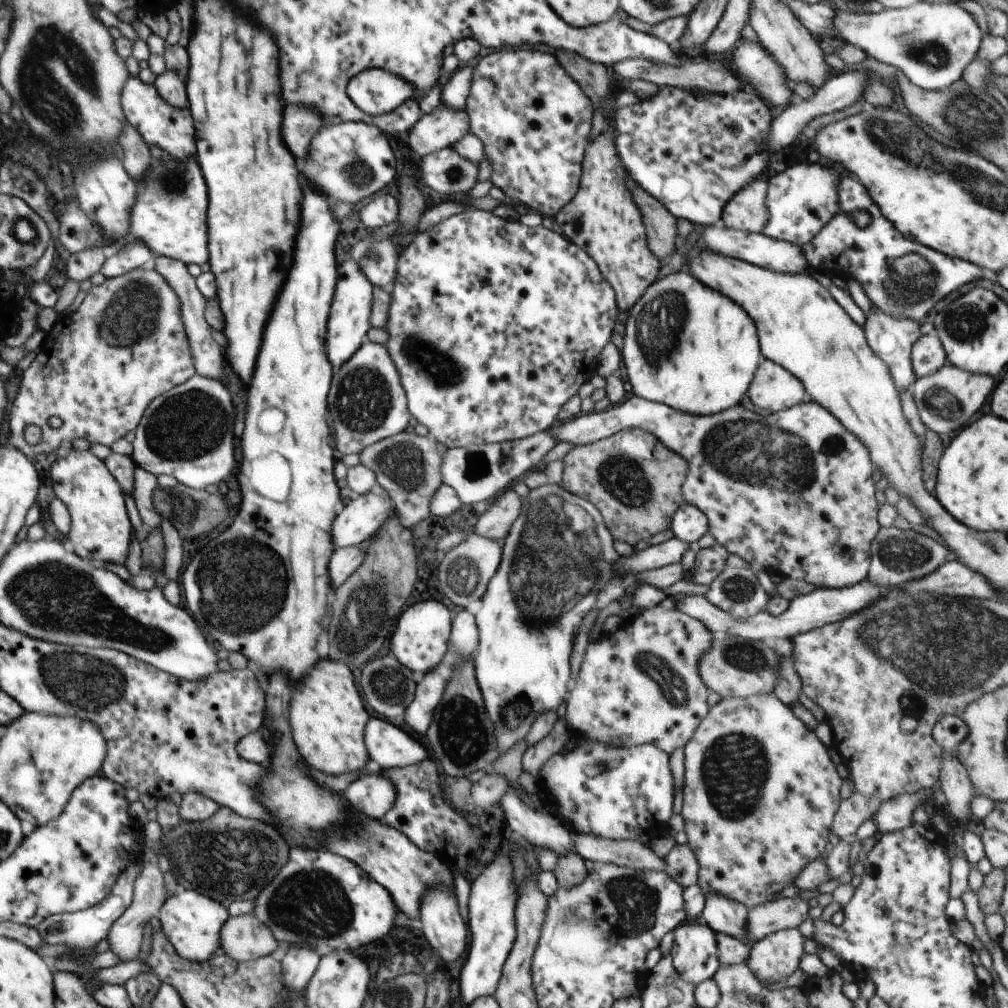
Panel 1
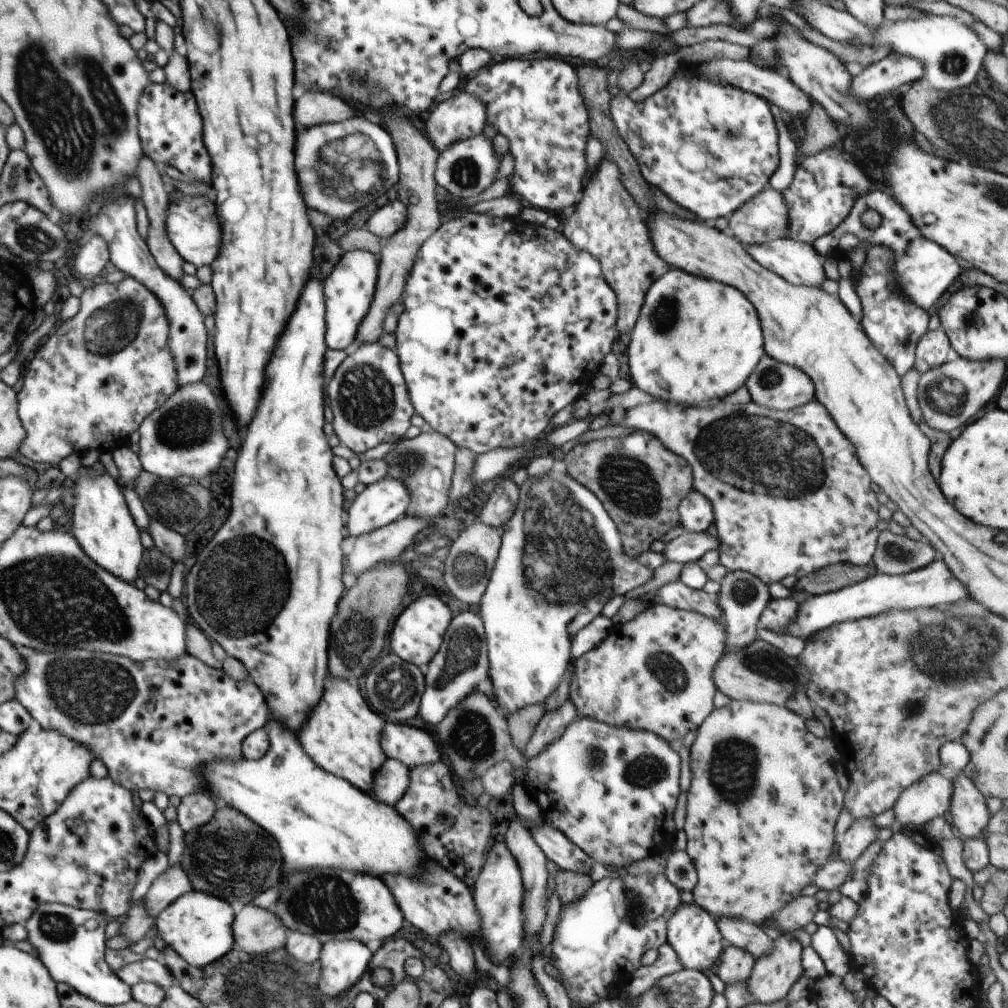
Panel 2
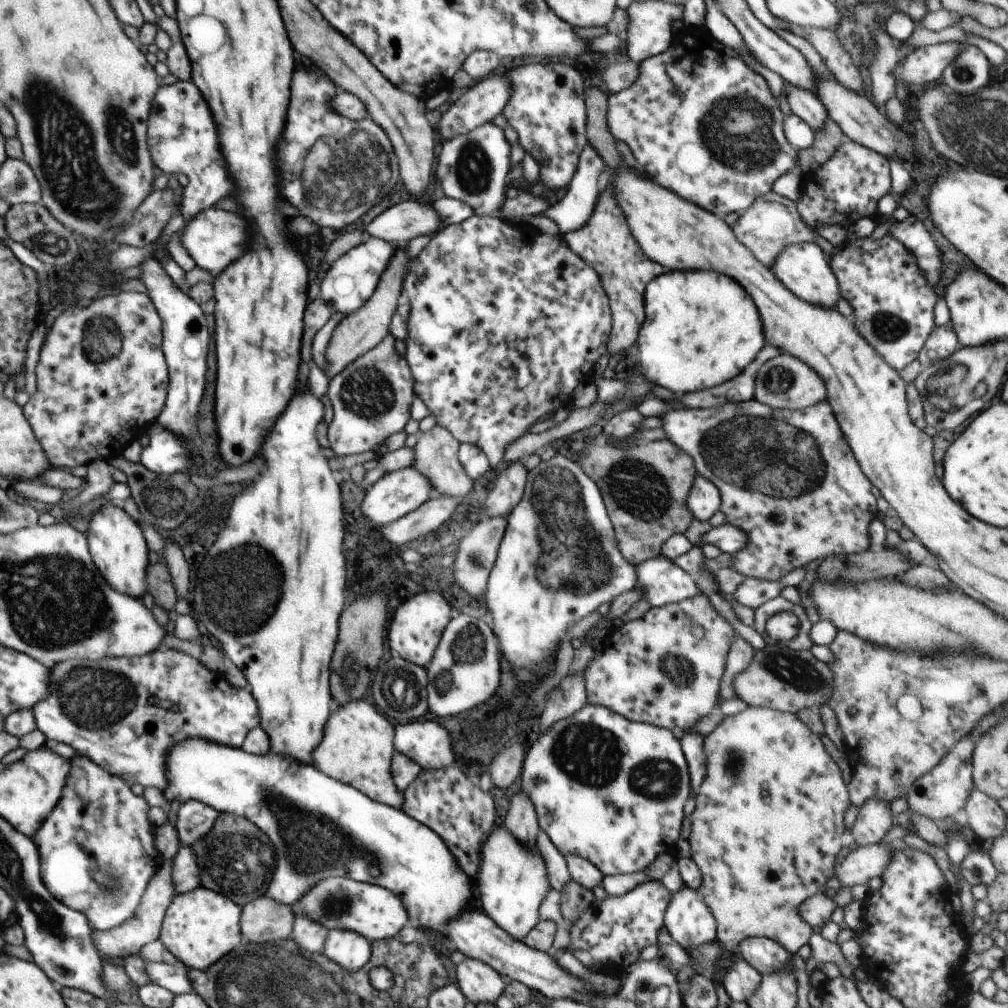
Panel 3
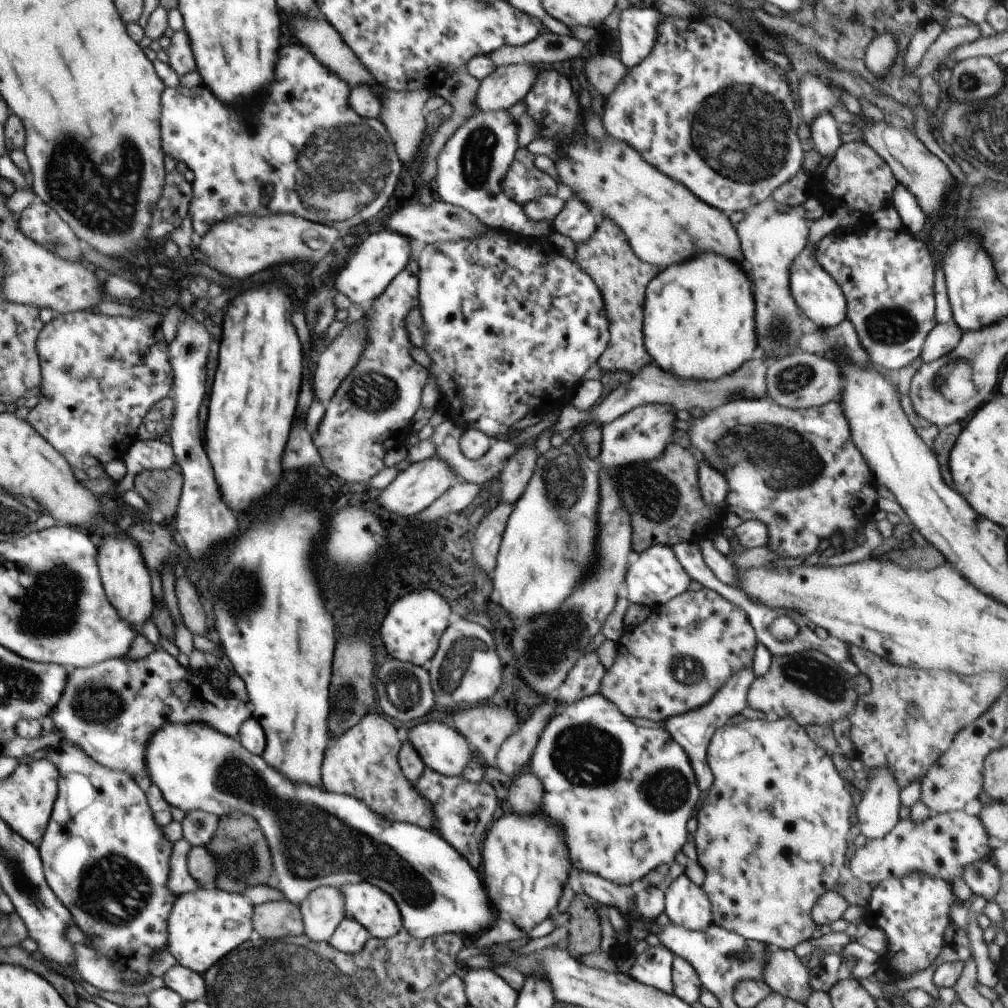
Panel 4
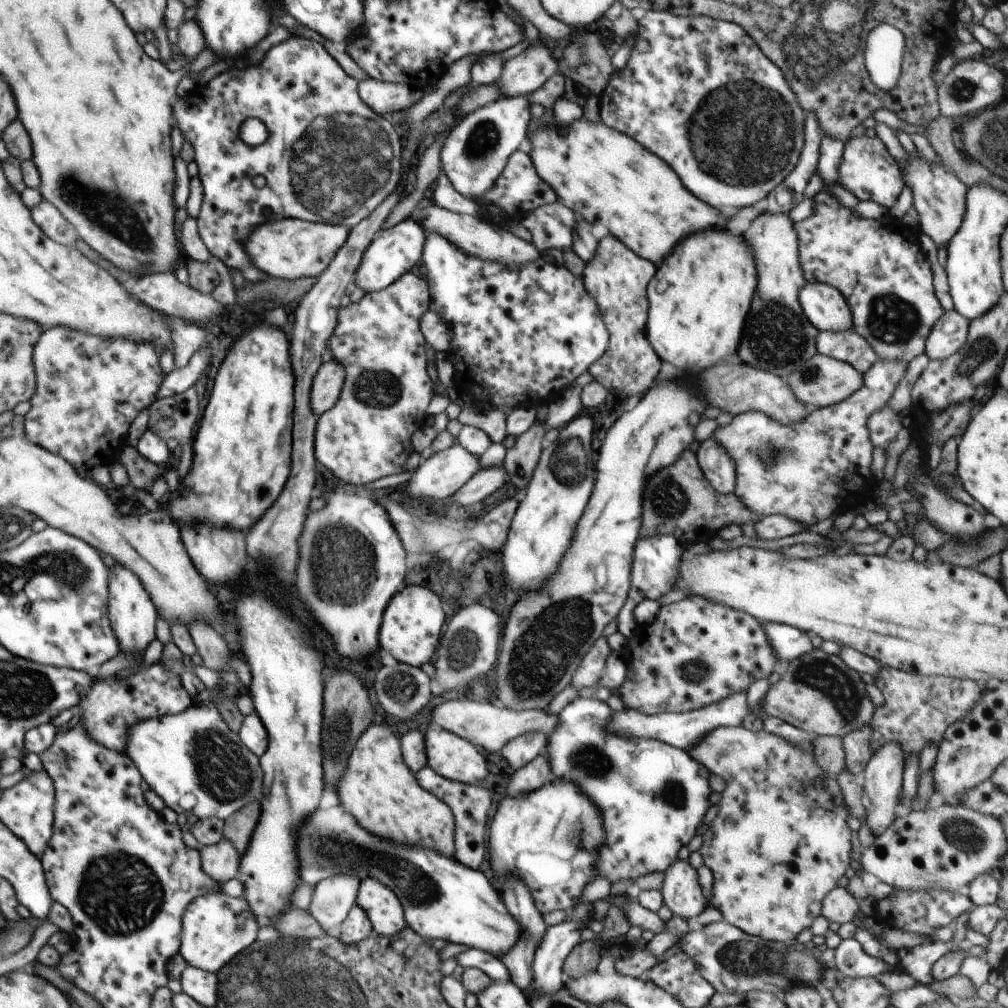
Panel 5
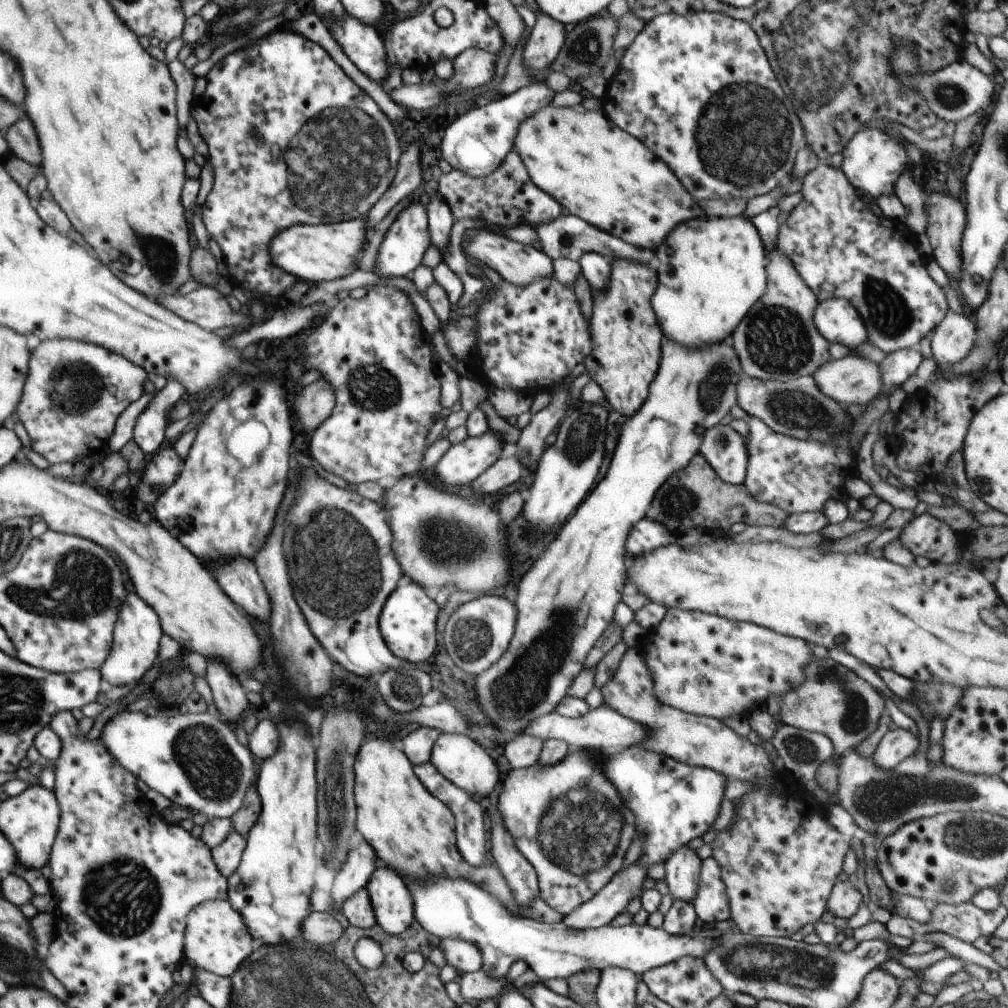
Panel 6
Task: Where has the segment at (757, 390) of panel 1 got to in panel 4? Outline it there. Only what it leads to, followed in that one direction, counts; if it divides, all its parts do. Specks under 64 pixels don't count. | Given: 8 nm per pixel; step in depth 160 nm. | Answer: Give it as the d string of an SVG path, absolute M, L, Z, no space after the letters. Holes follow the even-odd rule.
M796 352L790 356L769 362L767 367L768 398L789 409L809 409L839 400L843 391L843 370L827 356Z

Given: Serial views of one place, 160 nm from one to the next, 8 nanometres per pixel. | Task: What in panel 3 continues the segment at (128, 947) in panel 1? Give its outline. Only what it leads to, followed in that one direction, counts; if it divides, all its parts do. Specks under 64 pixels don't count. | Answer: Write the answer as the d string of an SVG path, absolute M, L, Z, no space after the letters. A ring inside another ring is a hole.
M181 846L173 859L172 882L174 892L177 894L188 893L201 887L200 868L197 868L196 856L190 847Z

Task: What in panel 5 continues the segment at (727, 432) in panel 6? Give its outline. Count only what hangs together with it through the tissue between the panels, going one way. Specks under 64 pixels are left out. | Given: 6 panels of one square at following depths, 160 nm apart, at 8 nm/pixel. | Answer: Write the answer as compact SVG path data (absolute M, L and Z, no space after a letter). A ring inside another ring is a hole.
M710 437L700 442L695 453L706 480L713 488L720 494L734 493L737 470L728 451L714 437Z

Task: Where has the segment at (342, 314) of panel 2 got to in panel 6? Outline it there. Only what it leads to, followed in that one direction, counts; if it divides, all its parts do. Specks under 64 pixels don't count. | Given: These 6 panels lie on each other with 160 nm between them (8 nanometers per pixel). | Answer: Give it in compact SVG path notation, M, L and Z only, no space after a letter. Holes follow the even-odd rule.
M416 198L406 210L402 210L398 214L394 224L386 232L382 245L378 250L378 256L376 256L372 272L383 278L411 277L413 271L421 265L424 253L430 246L427 209Z

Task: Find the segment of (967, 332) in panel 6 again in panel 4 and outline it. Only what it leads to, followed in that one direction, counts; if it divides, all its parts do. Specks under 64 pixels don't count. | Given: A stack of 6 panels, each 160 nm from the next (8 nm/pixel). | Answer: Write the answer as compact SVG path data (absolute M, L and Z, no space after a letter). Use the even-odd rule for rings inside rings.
M954 322L937 323L926 337L921 357L924 363L931 363L950 354L962 338L964 332Z

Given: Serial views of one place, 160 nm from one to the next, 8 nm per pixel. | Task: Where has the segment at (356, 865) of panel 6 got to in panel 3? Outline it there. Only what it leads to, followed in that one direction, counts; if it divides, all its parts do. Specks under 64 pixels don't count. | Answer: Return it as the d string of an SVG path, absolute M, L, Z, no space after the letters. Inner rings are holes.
M295 916L291 939L306 952L323 954L328 928L308 916Z

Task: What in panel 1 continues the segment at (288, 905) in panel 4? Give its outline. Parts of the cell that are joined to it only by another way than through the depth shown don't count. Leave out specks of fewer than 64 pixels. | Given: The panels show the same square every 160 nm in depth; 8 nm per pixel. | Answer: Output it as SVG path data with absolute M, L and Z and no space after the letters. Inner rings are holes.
M254 914L229 916L220 928L220 951L238 962L270 955L278 946L270 928Z

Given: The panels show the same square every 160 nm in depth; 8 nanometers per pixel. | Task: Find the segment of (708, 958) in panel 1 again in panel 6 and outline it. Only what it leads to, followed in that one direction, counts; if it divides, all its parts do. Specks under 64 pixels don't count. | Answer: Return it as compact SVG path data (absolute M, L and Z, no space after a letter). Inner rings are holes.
M687 845L674 850L664 864L666 885L673 900L694 902L699 890L702 860Z

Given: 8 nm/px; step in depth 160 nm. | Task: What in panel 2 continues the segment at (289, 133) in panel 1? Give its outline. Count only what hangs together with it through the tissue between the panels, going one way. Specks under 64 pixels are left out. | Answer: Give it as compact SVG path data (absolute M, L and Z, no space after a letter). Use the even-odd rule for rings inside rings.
M307 90L296 104L296 118L306 127L320 123L339 123L356 114L344 99L321 90Z

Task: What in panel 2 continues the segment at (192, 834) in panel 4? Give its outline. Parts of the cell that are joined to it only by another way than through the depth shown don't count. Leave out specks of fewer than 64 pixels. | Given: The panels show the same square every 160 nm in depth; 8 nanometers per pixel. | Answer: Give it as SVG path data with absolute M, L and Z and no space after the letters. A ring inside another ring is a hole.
M198 791L185 795L176 809L177 823L184 833L205 826L212 821L219 804L207 792Z

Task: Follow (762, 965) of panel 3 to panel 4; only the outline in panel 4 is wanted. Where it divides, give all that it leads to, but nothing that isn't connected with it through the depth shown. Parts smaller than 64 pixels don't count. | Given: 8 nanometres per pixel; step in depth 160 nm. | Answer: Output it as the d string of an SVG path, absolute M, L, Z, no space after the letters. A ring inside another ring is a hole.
M771 948L763 973L763 981L772 992L806 1005L813 991L809 969L802 964L793 950Z

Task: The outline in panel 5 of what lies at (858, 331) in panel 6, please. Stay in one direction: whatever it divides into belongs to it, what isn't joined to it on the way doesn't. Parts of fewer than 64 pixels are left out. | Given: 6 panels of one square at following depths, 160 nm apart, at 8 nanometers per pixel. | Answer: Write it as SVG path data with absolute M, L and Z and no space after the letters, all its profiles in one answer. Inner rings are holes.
M809 279L801 288L799 299L806 318L819 331L853 330L853 314L838 289Z

